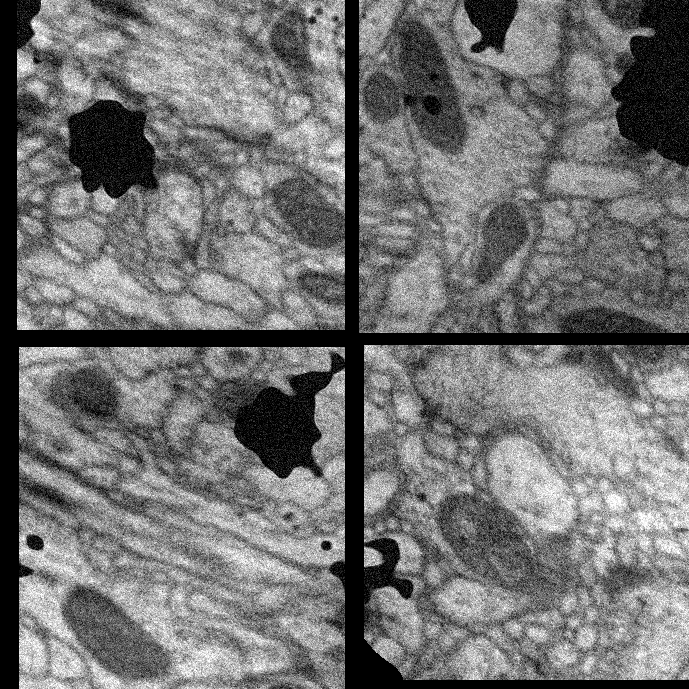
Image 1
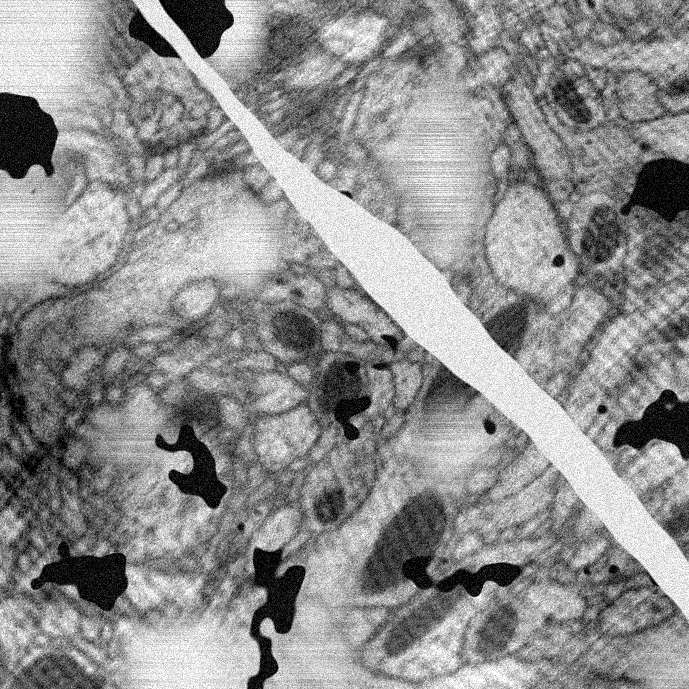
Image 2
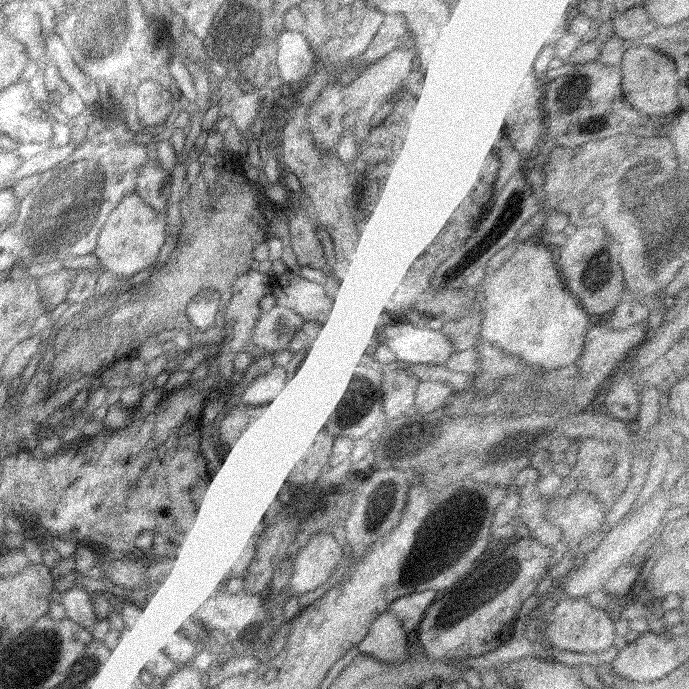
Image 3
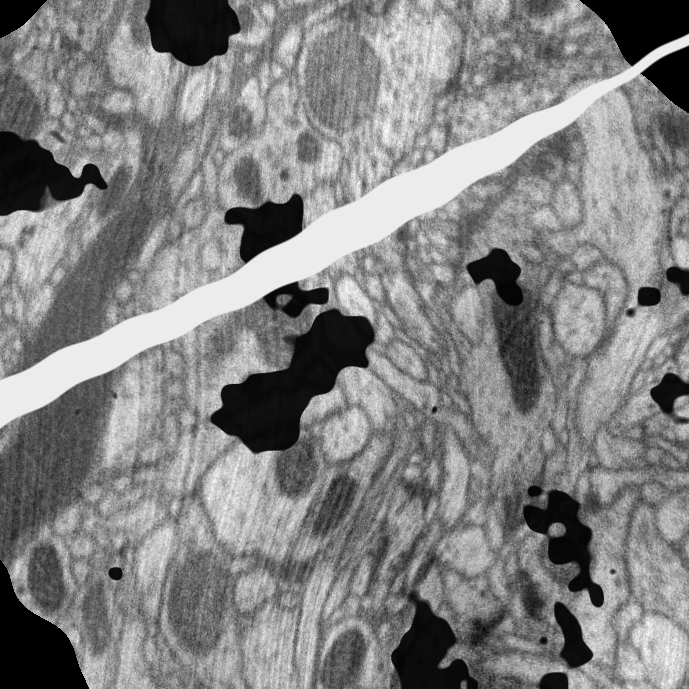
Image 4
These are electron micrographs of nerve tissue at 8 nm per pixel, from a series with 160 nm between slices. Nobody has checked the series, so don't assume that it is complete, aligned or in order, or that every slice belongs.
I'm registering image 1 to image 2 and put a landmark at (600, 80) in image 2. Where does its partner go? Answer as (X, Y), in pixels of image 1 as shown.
(668, 169)

